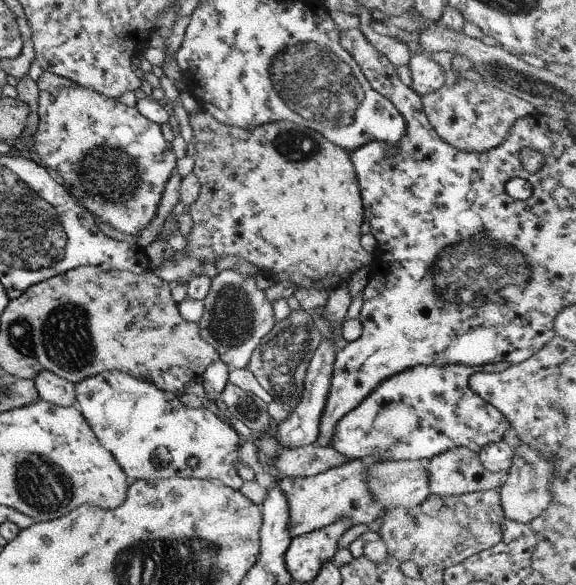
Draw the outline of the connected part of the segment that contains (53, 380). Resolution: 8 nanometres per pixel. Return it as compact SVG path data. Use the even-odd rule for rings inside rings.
M48 371L39 372L32 380L40 400L59 407L73 406L75 390L71 382Z

